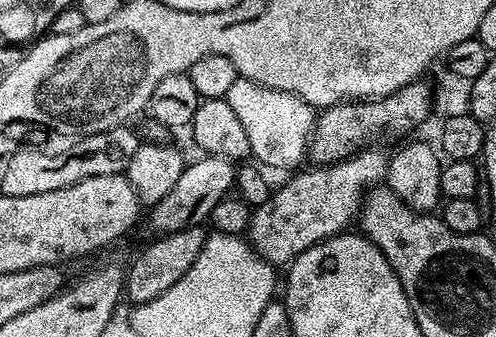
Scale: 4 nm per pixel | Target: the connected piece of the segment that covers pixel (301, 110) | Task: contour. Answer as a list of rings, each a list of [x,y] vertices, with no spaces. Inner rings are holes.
[[[238,76],[235,84],[224,96],[231,104],[235,116],[239,116],[239,124],[243,124],[243,132],[247,132],[249,142],[297,142],[297,158],[304,163],[311,150],[311,139],[315,129],[315,110],[299,96],[267,90],[264,86],[257,86],[251,80]],[[257,102],[269,102],[269,114],[257,114]]]

